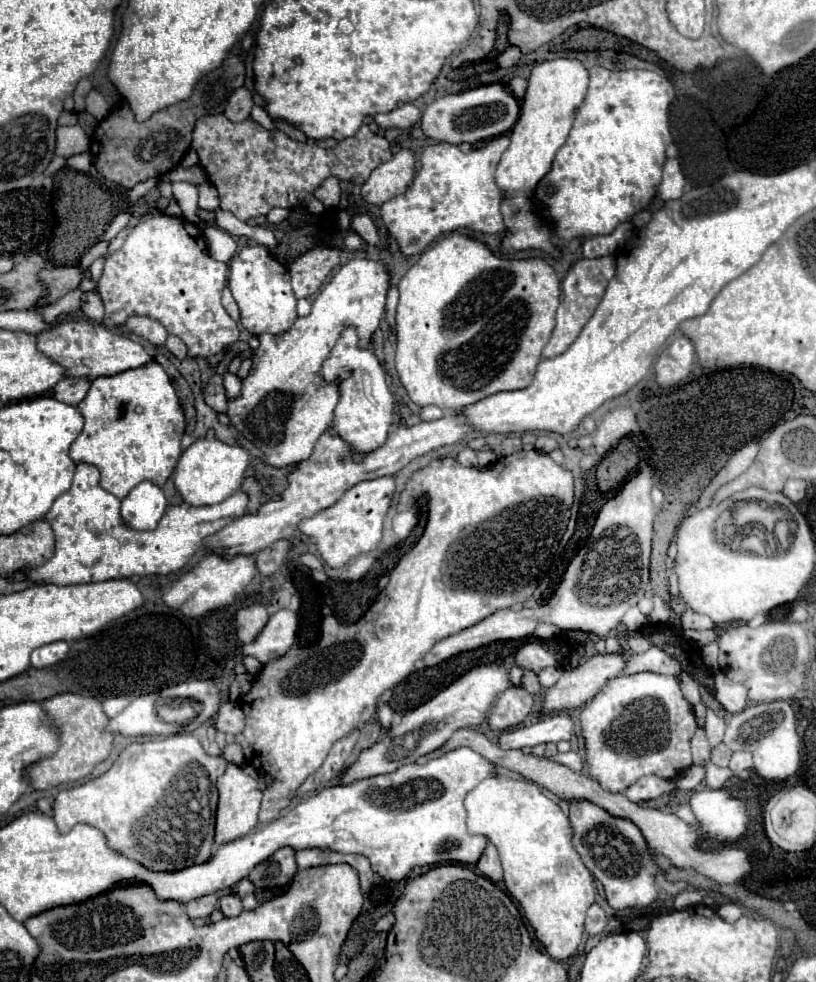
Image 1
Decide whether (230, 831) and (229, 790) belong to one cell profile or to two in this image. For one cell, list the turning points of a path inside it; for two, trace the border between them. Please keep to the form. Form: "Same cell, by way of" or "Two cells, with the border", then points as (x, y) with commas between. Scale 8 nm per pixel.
Same cell, by way of (225, 811)

